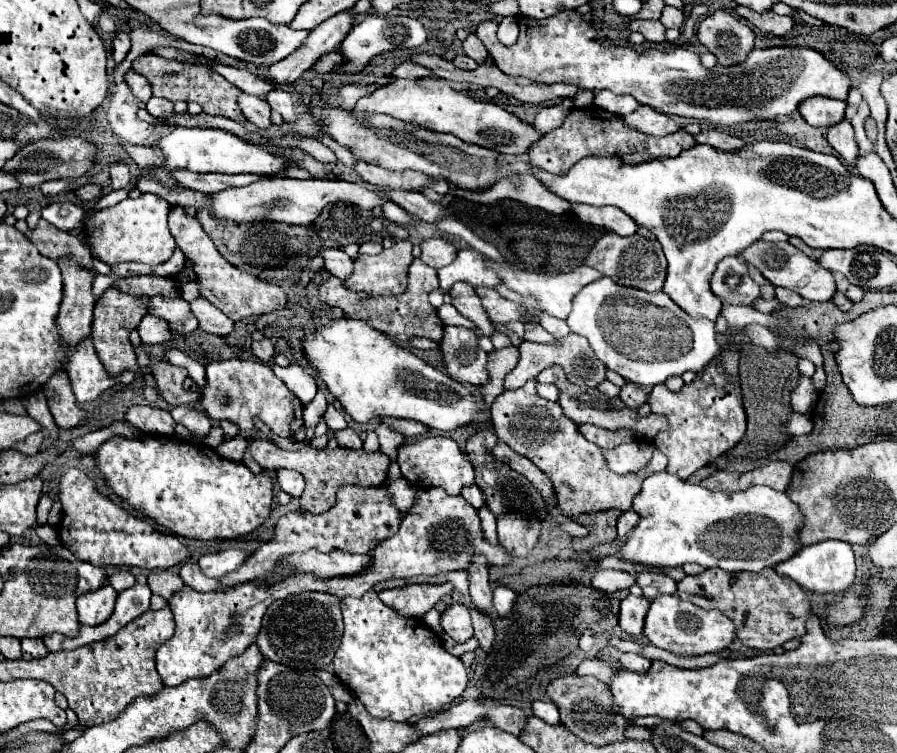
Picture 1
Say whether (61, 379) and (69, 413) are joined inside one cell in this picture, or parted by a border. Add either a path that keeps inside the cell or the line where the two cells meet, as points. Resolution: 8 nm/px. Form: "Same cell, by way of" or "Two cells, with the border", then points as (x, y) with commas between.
Same cell, by way of (64, 397)

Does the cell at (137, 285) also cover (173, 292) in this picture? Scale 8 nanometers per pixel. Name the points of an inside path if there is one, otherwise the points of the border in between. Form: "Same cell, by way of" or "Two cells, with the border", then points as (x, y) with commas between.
Same cell, by way of (143, 285)

